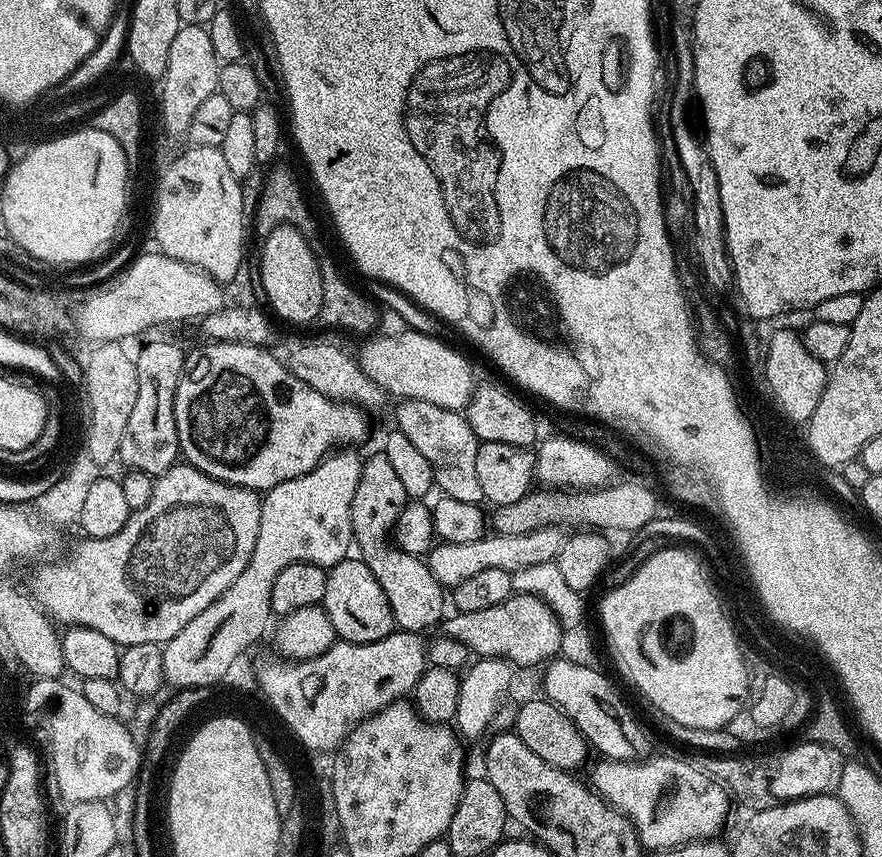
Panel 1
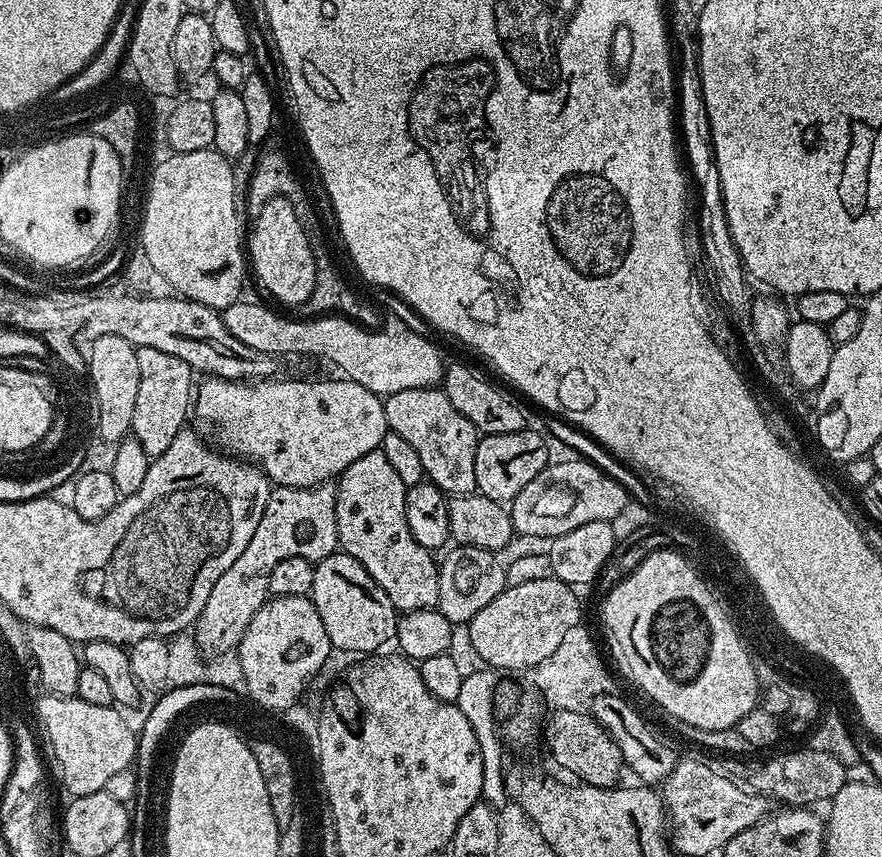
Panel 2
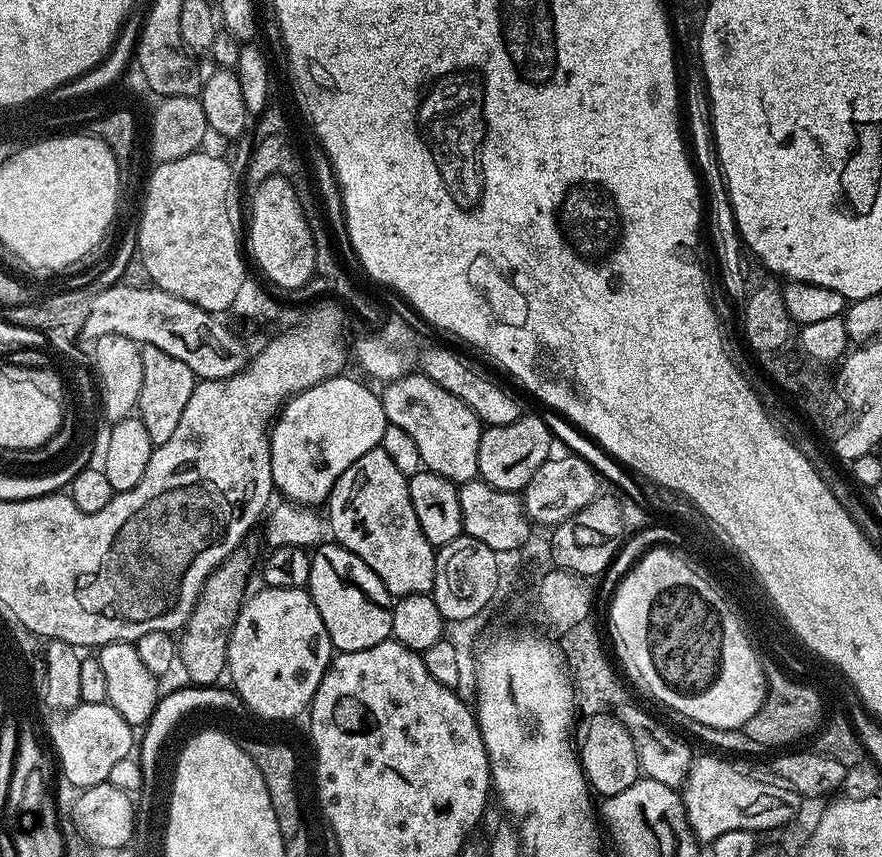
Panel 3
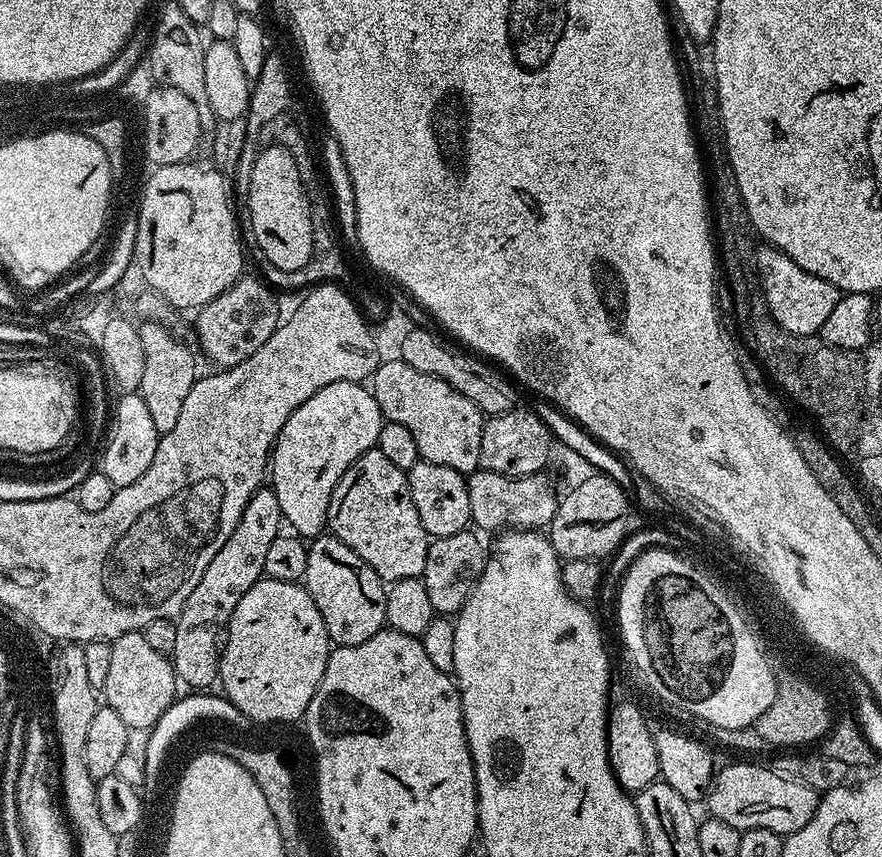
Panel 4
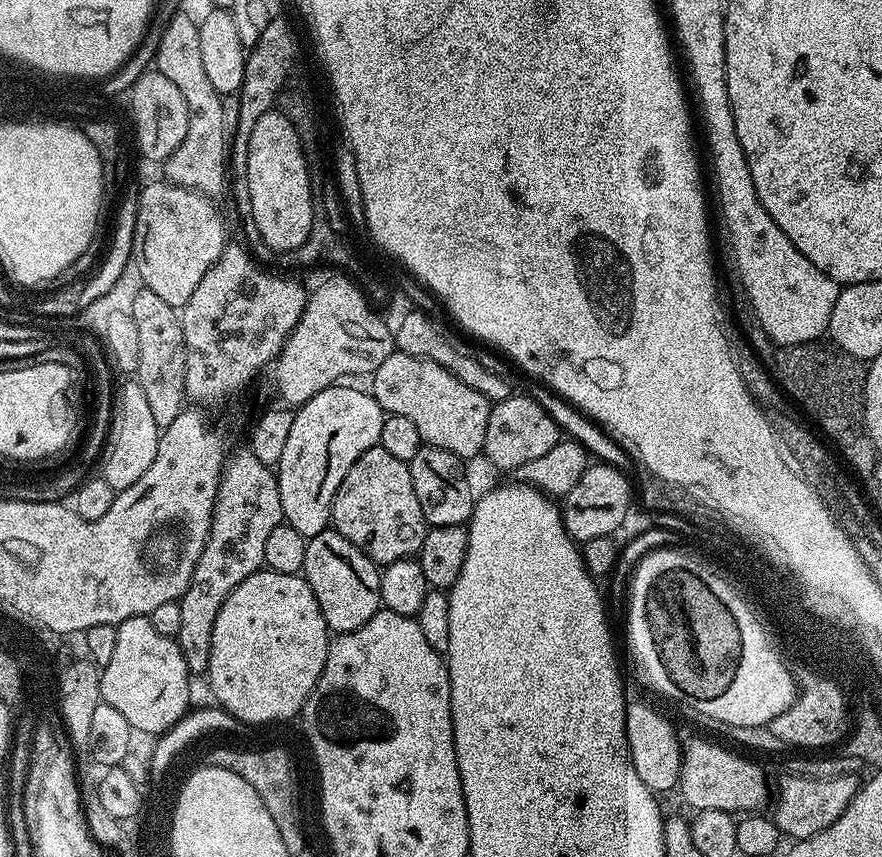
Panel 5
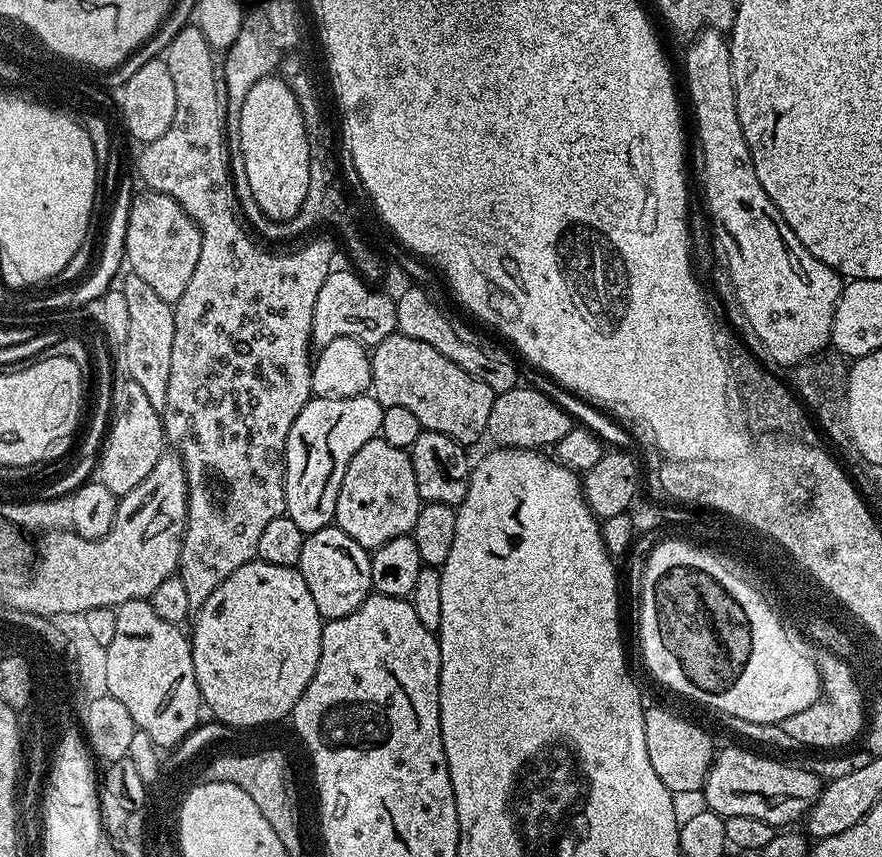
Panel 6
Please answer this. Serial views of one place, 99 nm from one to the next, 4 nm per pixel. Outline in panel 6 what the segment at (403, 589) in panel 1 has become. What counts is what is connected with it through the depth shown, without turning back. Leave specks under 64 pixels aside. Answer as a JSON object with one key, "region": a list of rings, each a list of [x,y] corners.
{"region":[[[377,438],[366,442],[366,446],[350,458],[338,494],[334,524],[350,534],[358,546],[375,550],[394,538],[409,535],[414,522],[418,522],[421,507],[411,455],[405,449],[390,446],[390,442]]]}

